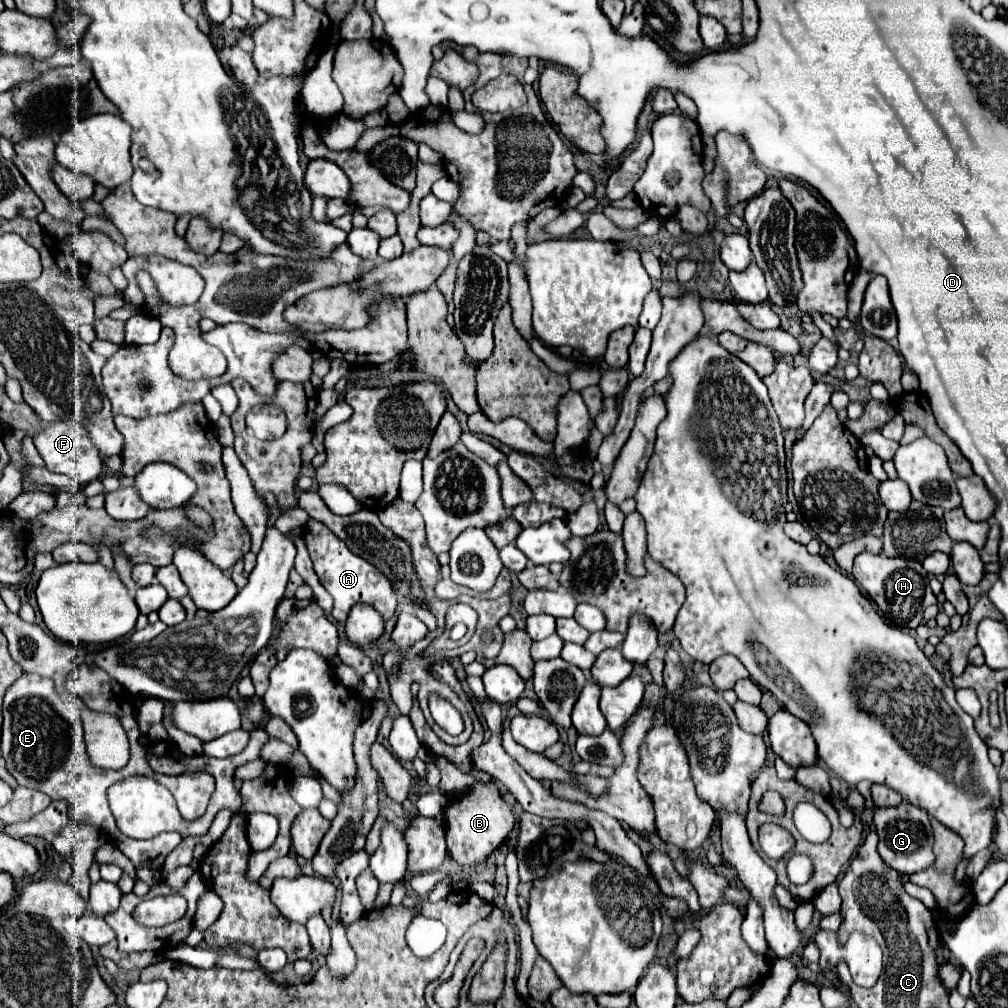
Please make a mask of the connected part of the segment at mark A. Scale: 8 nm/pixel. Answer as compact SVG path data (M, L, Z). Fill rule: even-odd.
M308 520L304 526L304 540L308 544L310 556L312 556L312 564L314 564L314 572L320 580L320 584L328 590L328 594L334 600L332 606L332 618L340 624L344 624L344 620L348 618L348 614L354 604L372 604L384 620L390 620L394 616L396 610L396 594L394 588L390 584L390 580L380 574L376 568L372 568L366 560L354 556L348 546L334 536L322 522L316 520ZM378 592L378 594L372 594Z

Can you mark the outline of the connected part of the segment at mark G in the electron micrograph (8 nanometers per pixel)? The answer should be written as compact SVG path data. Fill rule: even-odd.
M906 800L894 808L876 808L874 810L874 826L876 826L878 838L880 838L878 854L896 872L914 874L914 872L926 870L926 868L930 868L930 864L934 864L934 852L932 852L934 836L932 836L930 816L926 810L912 806Z

